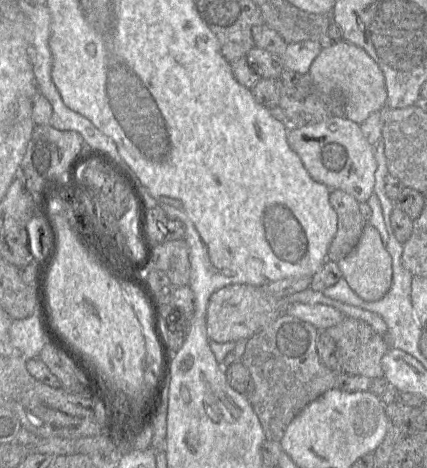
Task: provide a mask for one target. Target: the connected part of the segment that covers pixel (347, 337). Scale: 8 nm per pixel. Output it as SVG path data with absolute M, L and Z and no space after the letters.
M345 317L342 322L327 328L325 331L336 343L340 372L361 375L372 380L384 376L381 359L390 346L385 342L383 336L375 332L371 326L359 319Z

